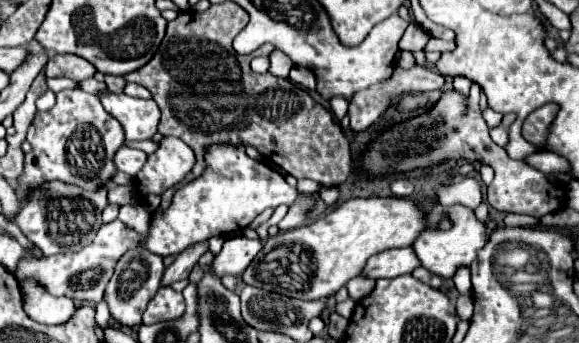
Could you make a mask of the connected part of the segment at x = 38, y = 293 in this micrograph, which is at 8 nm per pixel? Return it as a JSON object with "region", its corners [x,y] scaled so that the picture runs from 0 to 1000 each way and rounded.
{"region":[[[41,813],[41,825],[35,825],[35,843],[41,860],[41,907],[48,913],[52,930],[66,942],[79,948],[114,942],[131,907],[124,872],[83,860],[83,848],[76,848],[76,837],[62,825],[62,813]]]}

